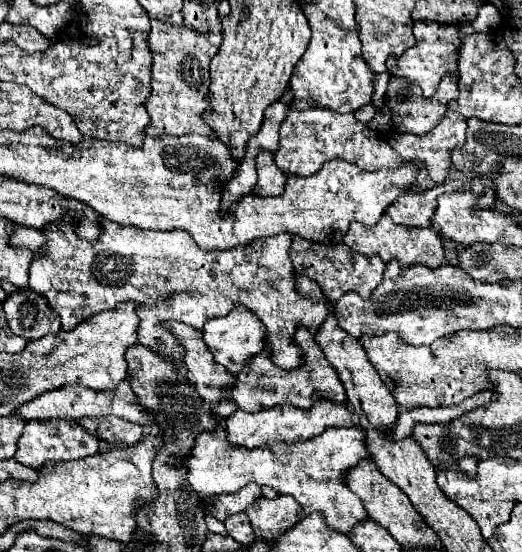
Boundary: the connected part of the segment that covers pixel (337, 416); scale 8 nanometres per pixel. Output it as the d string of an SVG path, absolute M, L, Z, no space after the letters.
M317 400L311 406L311 410L303 412L299 408L293 408L291 404L281 404L281 406L267 408L267 410L255 412L255 414L237 410L225 422L225 430L227 430L227 438L229 438L231 446L245 446L245 448L267 446L273 442L287 442L287 444L303 442L313 436L319 436L327 426L353 426L351 412L347 410L347 406L333 404L331 400Z

